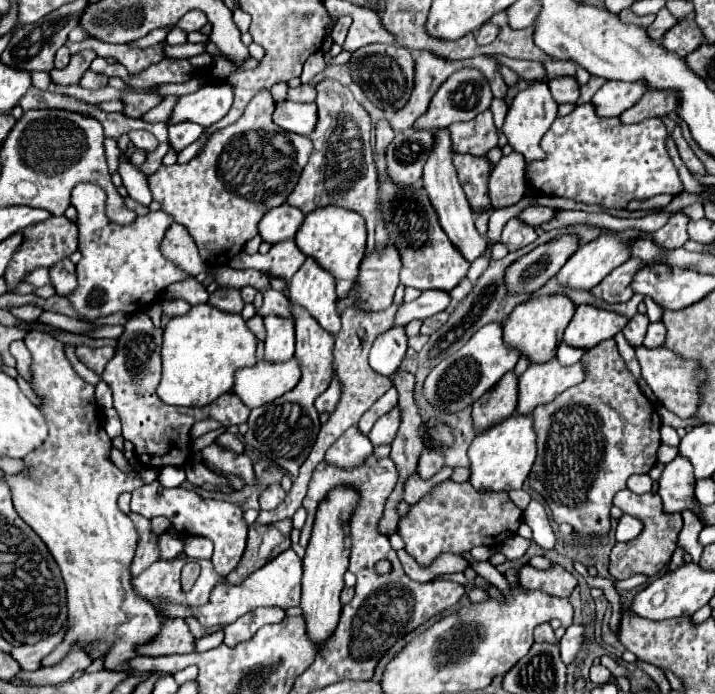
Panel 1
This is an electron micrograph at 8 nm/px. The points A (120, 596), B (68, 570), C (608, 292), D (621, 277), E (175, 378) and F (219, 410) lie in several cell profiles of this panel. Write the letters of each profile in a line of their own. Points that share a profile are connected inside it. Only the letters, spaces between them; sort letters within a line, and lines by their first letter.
A B
C D
E
F

